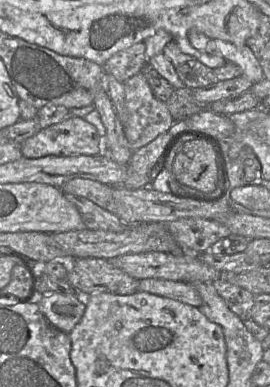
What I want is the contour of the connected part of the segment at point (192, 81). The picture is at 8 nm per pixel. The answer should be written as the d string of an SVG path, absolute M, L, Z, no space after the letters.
M175 40L166 44L163 54L172 62L179 79L186 87L201 88L217 82L214 70L183 53Z

